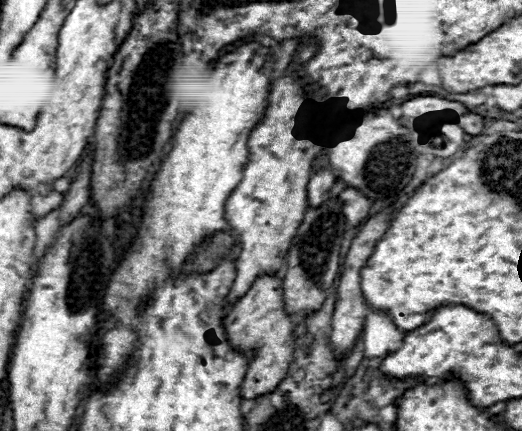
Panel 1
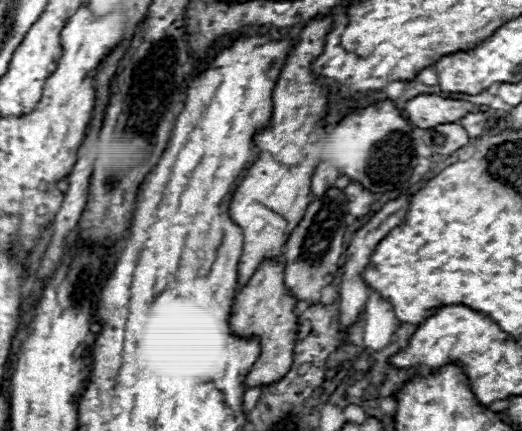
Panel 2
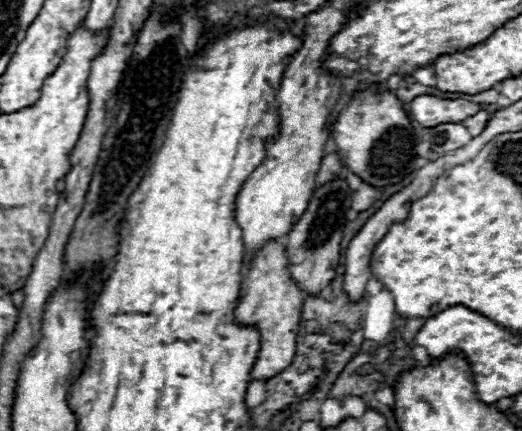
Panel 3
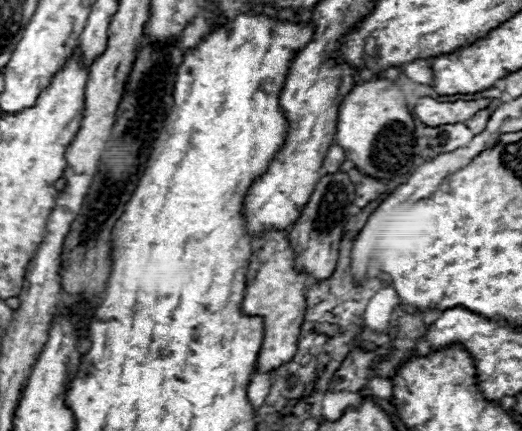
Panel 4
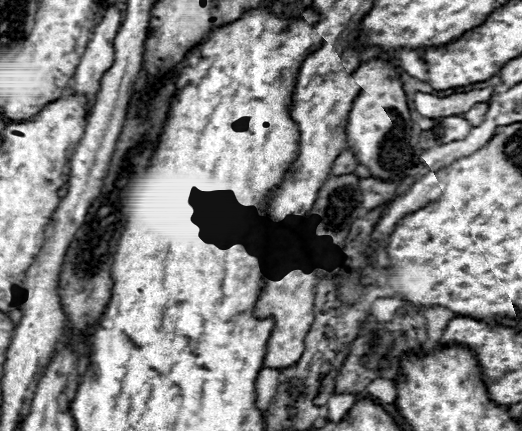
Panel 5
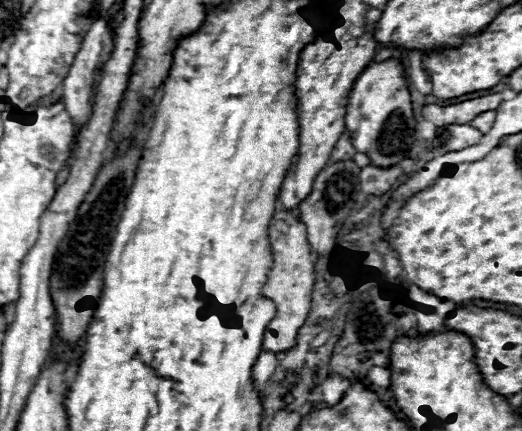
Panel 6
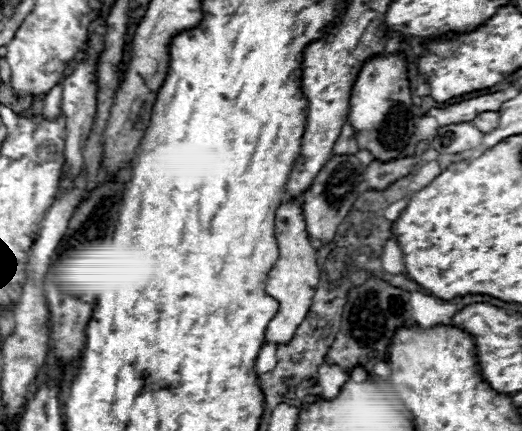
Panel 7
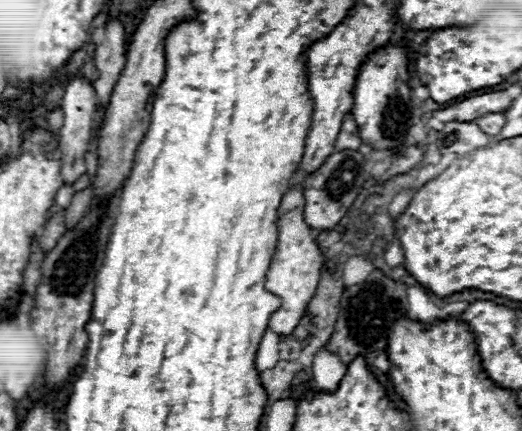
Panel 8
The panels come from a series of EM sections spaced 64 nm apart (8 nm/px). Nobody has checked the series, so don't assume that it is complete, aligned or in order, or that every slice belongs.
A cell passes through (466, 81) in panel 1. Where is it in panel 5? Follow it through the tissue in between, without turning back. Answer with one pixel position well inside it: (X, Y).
(479, 54)

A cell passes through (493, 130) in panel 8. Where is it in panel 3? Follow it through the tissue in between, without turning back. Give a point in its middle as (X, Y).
(476, 124)

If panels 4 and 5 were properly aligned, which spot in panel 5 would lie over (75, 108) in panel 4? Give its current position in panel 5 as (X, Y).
(80, 116)

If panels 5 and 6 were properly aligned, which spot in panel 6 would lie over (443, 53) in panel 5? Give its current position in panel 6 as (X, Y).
(448, 61)

